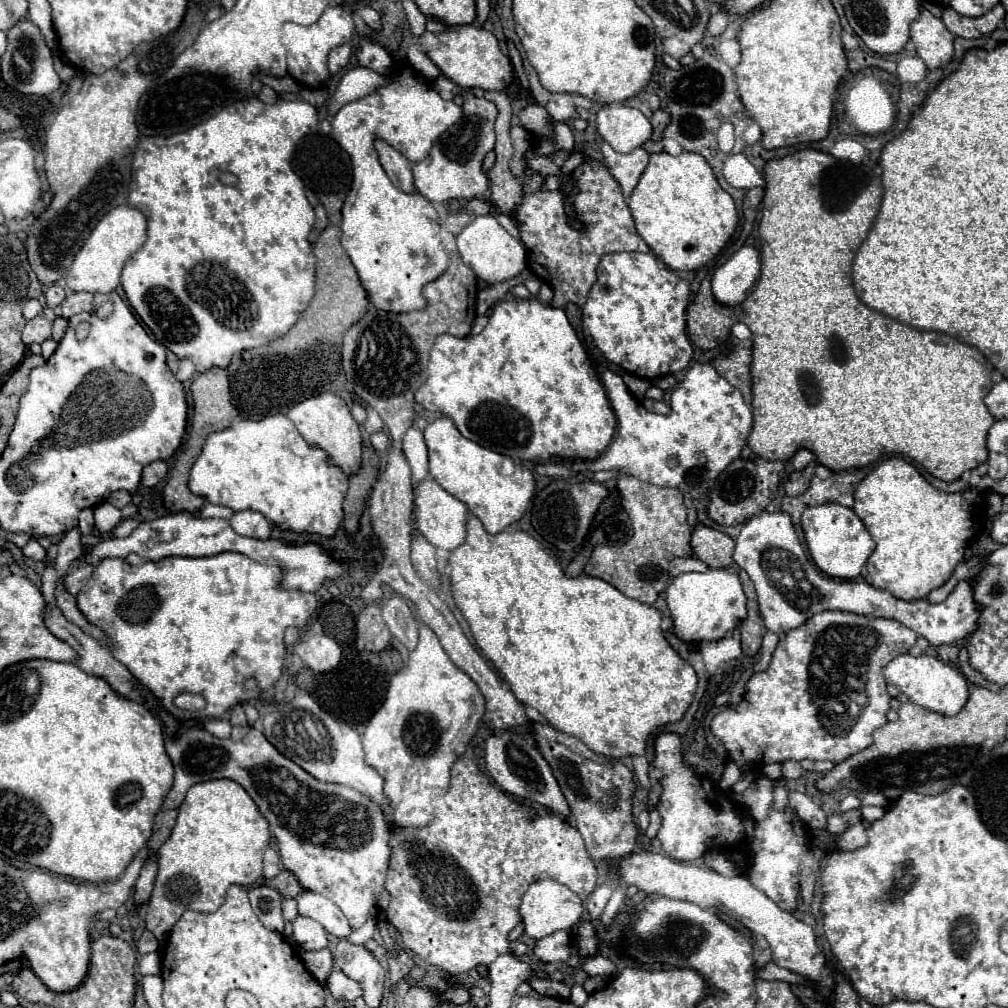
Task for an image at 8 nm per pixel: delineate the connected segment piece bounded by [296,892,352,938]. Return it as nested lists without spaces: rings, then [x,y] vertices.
[[[302,892],[296,896],[296,902],[298,902],[298,914],[320,922],[328,934],[336,938],[346,938],[352,932],[342,910],[326,896],[316,892]]]

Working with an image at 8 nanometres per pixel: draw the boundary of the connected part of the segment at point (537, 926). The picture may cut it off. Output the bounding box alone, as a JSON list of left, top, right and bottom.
[520,880,582,940]

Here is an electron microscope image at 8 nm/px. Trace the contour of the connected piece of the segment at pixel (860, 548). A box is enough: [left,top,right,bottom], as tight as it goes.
[801,504,876,580]

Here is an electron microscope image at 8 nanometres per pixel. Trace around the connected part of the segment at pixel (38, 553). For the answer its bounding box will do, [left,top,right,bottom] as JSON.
[22,538,46,562]

